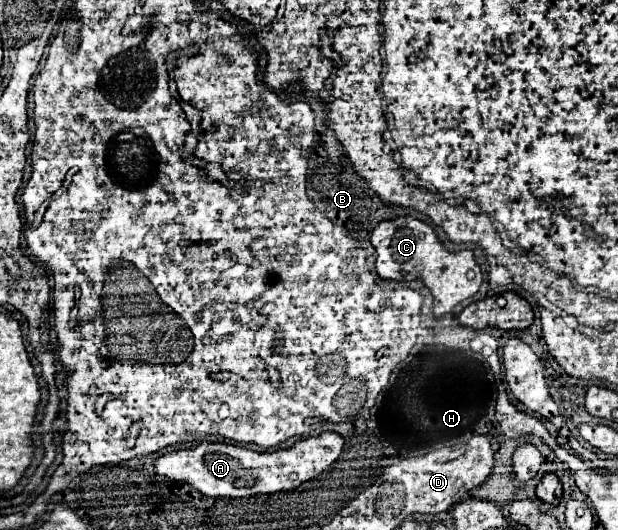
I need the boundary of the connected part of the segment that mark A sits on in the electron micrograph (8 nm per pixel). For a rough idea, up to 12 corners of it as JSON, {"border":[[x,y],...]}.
{"border":[[322,433],[258,453],[200,443],[156,459],[156,473],[210,497],[294,491],[338,461]]}

